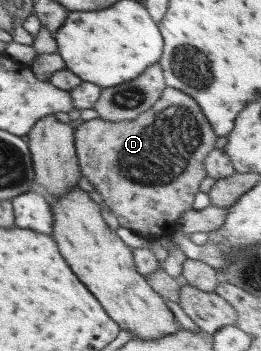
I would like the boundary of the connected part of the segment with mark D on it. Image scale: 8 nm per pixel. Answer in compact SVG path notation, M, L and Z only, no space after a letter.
M165 86L161 95L158 97L158 100L156 100L150 108L141 112L134 120L110 122L97 117L84 121L78 125L73 131L72 136L79 172L94 186L94 189L98 194L98 201L102 204L106 204L106 206L110 208L111 212L115 215L116 220L119 222L120 228L131 230L148 239L150 237L158 238L169 236L178 226L177 220L180 218L181 213L191 209L194 194L198 192L198 184L200 184L200 180L207 175L203 167L203 160L204 157L214 149L214 144L216 142L216 136L214 135L214 131L211 129L210 124L208 124L208 121L205 119L205 116L202 114L202 111L195 100L185 92Z

